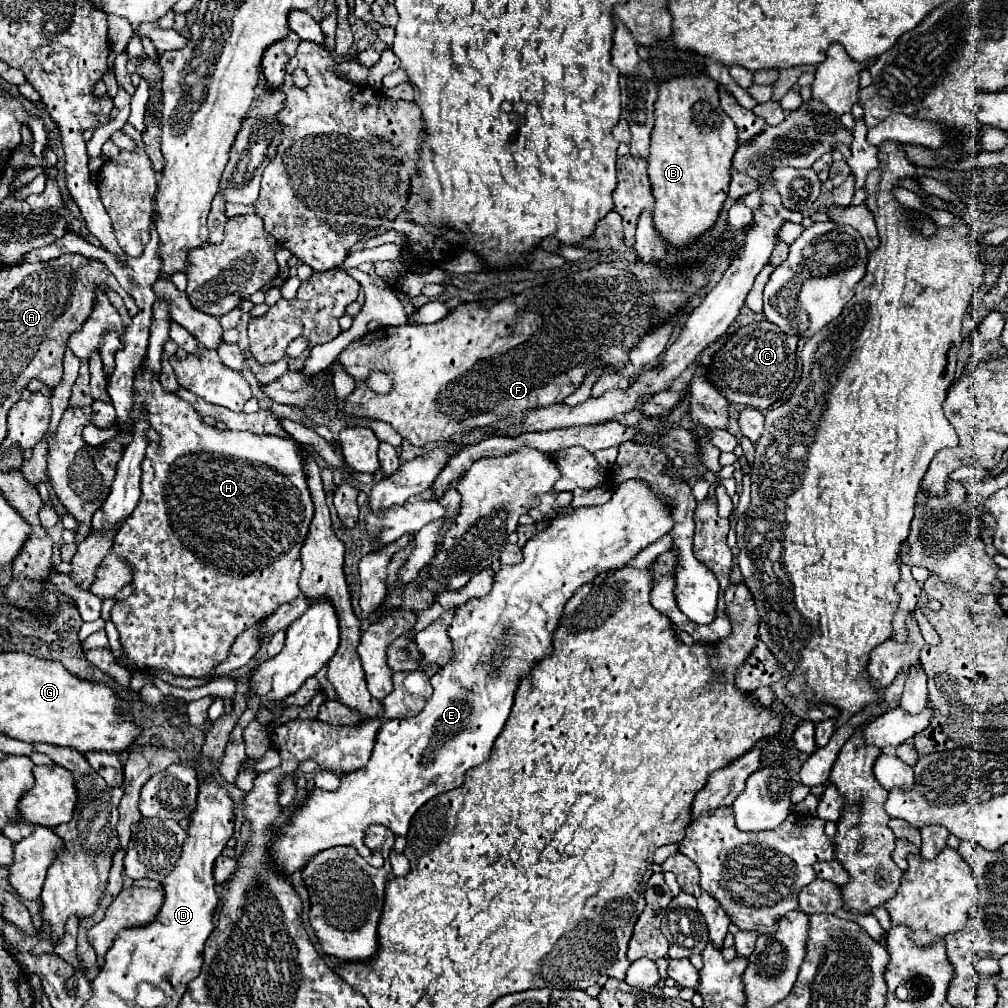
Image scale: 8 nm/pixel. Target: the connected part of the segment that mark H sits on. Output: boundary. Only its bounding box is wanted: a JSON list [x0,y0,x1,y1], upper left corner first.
[111,368,313,678]

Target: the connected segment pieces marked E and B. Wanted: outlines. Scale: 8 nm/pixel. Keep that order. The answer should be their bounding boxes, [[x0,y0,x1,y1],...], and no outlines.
[[273,480,673,876],[649,74,737,246]]

